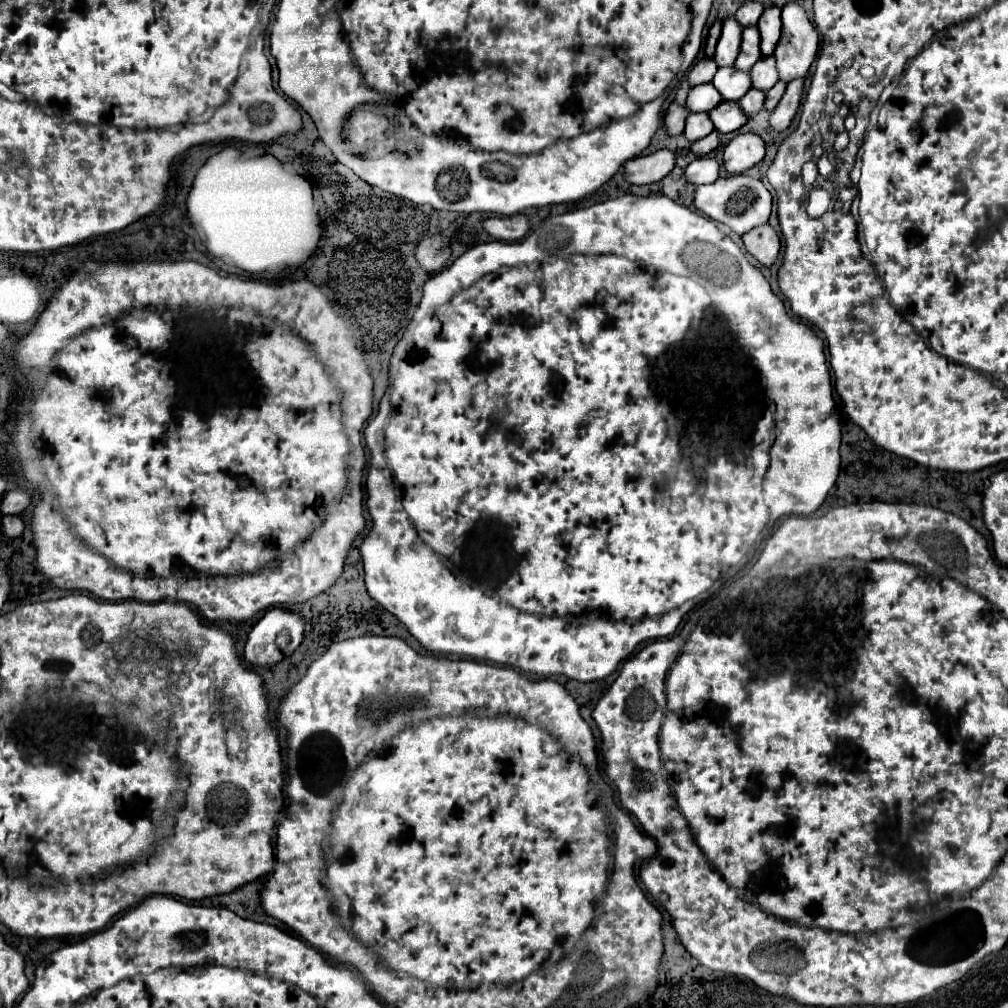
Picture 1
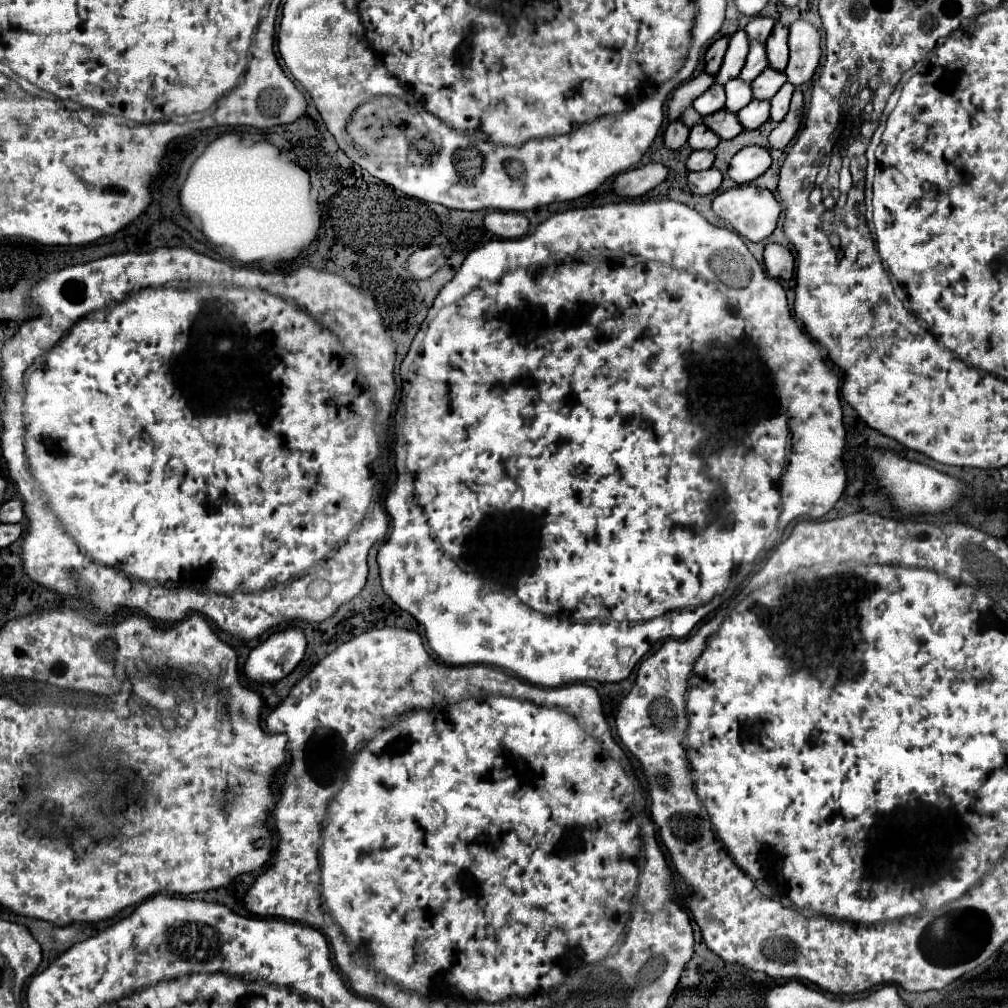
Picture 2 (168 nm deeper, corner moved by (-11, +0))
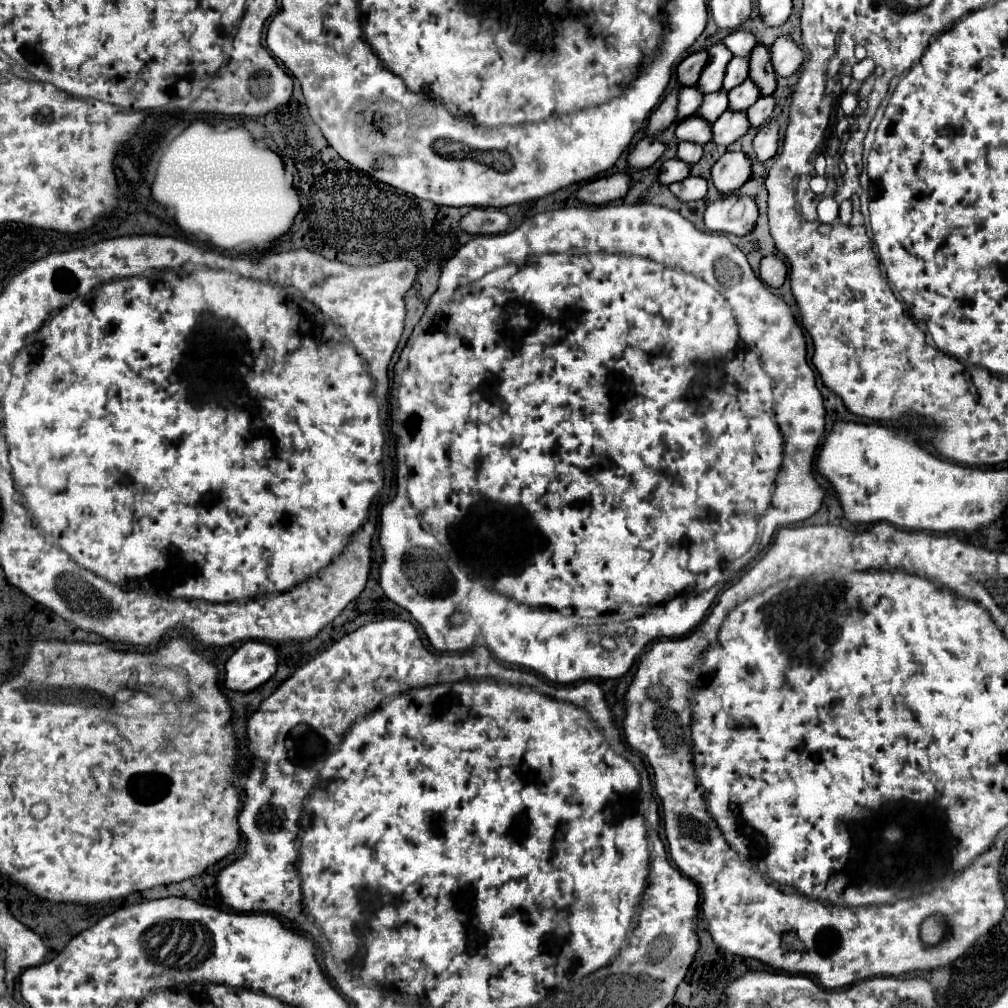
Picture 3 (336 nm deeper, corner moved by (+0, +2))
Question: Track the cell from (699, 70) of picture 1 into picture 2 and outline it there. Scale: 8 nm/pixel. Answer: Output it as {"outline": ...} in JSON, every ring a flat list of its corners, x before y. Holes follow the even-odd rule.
{"outline":[[701,72,701,74,695,76,693,80,681,84,681,86,673,92,673,96,671,96,671,100,669,100,669,120,671,120,671,122,679,120,681,114,693,104,693,100,695,100,697,96,701,96,713,82,715,82,715,76,709,76,709,74]]}

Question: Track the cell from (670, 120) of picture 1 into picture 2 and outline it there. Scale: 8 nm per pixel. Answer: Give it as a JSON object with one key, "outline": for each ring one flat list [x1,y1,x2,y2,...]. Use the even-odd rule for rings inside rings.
{"outline":[[681,120,671,122,663,132,663,144,669,150,679,150,687,142,687,138,689,138,689,128]]}

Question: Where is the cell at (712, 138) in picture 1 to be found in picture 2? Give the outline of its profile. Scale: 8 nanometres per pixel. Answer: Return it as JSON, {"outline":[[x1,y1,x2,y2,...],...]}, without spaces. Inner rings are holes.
{"outline":[[695,150,689,160,687,160,687,172,701,172,701,170,707,170,713,166,713,160,715,160,715,154,713,150]]}

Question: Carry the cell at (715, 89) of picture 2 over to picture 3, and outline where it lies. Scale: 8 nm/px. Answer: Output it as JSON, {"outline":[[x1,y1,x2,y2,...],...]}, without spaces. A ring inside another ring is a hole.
{"outline":[[684,86,680,88,678,96,678,120,684,120,688,116,694,116,704,100,704,94,698,90,698,86]]}

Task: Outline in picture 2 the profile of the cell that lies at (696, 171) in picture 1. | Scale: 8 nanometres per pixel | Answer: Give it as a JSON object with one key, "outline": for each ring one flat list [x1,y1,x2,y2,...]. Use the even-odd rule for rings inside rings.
{"outline":[[709,168,709,170,703,170,703,172,689,172,687,184,689,184,689,190,693,194,705,196,705,194,715,192,721,186,721,178,723,176,717,168]]}

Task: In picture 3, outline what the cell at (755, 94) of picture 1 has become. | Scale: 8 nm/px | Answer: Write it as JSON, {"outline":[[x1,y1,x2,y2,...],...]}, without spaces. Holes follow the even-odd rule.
{"outline":[[726,110,714,124,712,124,712,142,728,146,740,136,748,132,748,116,746,112,730,112]]}

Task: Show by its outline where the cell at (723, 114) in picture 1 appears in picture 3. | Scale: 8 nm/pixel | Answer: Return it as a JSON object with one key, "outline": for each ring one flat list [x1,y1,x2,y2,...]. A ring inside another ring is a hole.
{"outline":[[688,116,688,120,680,120,676,126,676,138,678,140,690,140,698,144,706,144,712,138,712,124,704,120,702,116]]}

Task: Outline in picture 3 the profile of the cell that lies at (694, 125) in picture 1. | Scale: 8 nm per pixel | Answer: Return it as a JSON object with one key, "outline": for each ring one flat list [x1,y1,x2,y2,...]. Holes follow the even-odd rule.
{"outline":[[678,142,678,158,688,164,696,164,702,158,702,146,692,142]]}

